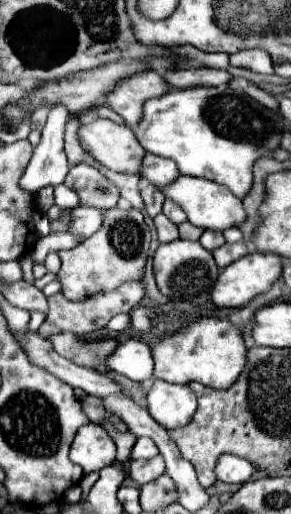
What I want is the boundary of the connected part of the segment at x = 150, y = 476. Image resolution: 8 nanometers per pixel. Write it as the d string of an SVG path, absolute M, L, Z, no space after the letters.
M155 456L155 458L149 458L149 460L133 460L131 466L129 466L129 476L137 484L153 482L163 474L165 474L165 464L163 464L161 456Z

